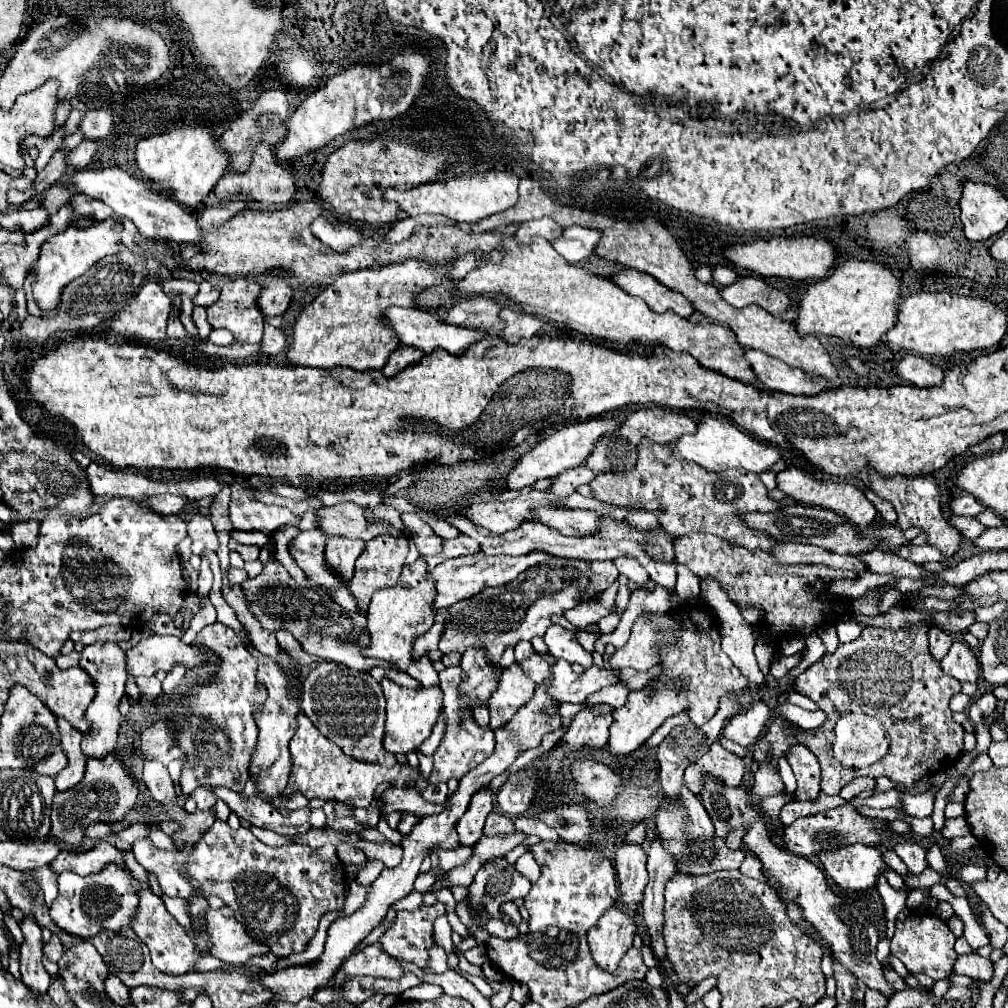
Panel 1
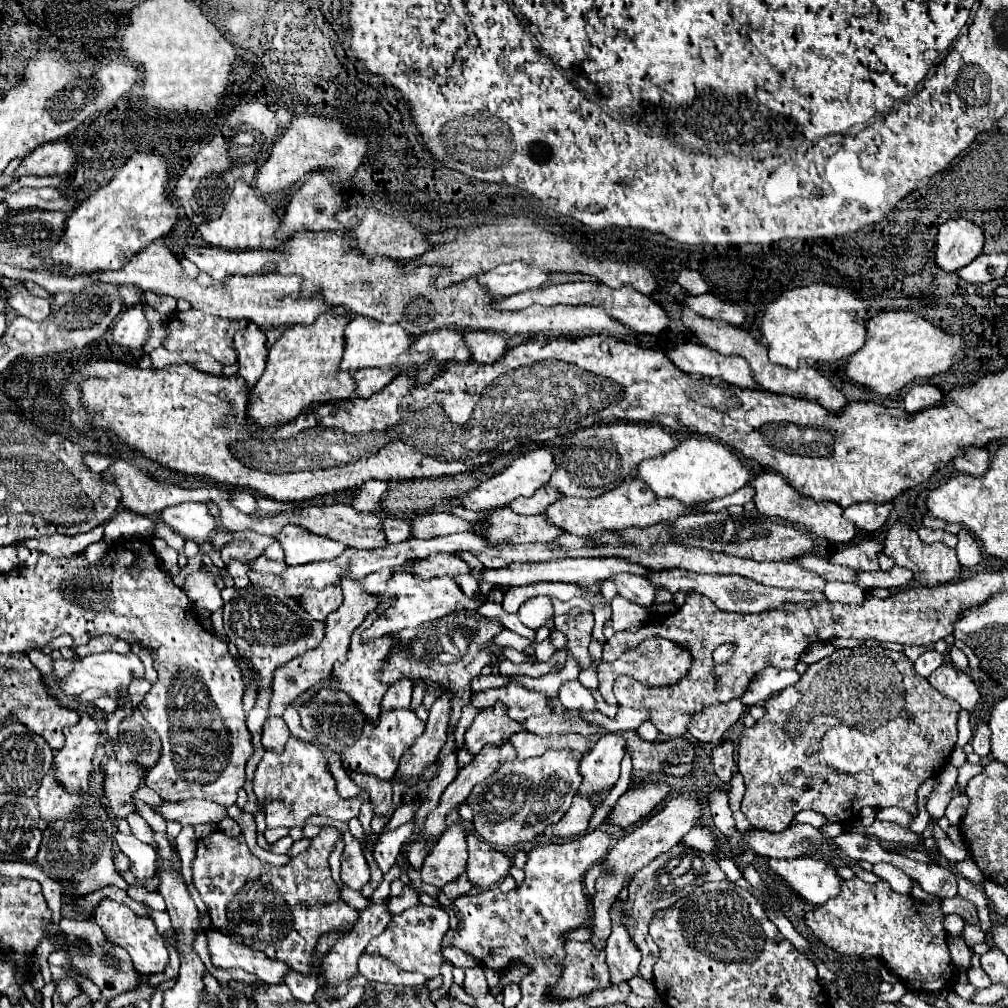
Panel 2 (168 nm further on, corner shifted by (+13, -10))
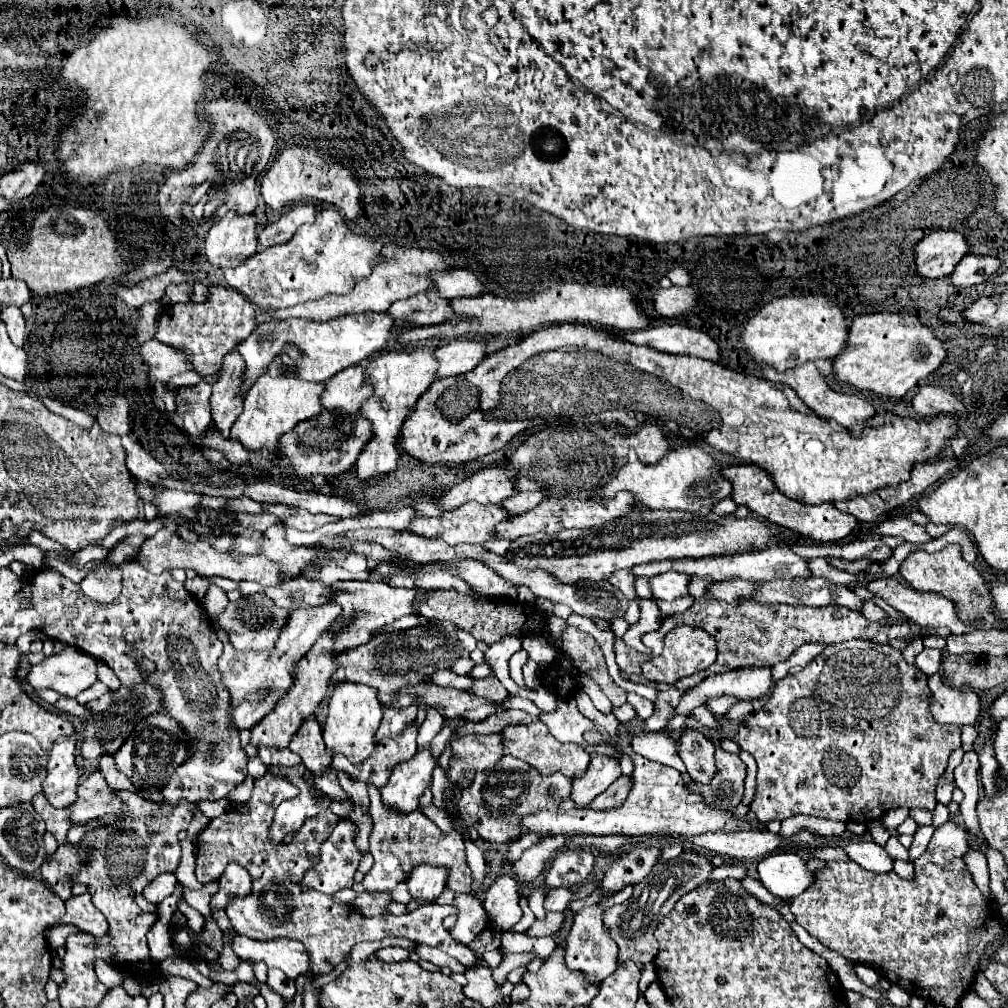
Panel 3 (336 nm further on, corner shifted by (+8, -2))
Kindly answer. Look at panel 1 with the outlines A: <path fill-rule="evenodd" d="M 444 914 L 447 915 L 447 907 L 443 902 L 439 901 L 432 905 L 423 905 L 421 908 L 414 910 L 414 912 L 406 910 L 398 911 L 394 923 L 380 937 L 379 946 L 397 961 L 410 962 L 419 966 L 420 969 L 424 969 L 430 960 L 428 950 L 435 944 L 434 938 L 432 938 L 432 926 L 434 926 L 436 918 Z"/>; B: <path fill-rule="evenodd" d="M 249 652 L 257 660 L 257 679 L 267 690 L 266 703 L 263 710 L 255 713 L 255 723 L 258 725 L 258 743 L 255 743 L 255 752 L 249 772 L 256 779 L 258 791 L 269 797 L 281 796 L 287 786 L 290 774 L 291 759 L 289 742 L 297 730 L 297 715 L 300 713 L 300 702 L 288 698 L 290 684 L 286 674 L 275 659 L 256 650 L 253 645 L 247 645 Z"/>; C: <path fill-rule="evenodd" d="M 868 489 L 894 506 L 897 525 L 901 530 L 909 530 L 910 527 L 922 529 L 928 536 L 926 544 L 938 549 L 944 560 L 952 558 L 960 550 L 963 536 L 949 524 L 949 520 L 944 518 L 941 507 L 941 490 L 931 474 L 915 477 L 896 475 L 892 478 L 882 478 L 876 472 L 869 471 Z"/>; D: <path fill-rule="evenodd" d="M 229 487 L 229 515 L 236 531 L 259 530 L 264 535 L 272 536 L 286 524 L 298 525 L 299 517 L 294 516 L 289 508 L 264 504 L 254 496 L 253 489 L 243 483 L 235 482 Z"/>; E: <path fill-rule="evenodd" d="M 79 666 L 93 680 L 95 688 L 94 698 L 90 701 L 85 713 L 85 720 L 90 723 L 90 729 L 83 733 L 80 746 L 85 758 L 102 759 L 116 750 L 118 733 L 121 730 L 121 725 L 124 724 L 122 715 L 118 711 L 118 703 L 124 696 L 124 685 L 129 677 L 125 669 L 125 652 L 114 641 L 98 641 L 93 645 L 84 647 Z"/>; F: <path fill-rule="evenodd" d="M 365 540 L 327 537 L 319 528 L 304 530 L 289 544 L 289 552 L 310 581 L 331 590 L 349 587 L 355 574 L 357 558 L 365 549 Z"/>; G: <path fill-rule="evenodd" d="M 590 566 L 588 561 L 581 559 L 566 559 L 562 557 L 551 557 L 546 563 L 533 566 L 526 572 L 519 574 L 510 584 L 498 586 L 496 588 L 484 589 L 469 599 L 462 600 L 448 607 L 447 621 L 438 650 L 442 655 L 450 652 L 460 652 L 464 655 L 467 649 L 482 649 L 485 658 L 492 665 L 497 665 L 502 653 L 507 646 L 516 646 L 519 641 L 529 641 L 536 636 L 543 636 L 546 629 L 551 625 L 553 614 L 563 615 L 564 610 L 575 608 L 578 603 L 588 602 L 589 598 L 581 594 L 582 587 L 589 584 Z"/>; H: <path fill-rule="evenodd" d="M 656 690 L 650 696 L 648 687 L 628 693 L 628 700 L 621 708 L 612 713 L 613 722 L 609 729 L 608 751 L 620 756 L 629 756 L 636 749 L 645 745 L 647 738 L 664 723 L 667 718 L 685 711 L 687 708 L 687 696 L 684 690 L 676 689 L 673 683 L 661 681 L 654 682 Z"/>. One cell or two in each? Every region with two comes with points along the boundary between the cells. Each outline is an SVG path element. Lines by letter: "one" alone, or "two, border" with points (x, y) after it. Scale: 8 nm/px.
A: one
B: one
C: one
D: one
E: one
F: two, border (327, 537), (324, 547), (326, 564), (341, 579), (345, 586)
G: one
H: one

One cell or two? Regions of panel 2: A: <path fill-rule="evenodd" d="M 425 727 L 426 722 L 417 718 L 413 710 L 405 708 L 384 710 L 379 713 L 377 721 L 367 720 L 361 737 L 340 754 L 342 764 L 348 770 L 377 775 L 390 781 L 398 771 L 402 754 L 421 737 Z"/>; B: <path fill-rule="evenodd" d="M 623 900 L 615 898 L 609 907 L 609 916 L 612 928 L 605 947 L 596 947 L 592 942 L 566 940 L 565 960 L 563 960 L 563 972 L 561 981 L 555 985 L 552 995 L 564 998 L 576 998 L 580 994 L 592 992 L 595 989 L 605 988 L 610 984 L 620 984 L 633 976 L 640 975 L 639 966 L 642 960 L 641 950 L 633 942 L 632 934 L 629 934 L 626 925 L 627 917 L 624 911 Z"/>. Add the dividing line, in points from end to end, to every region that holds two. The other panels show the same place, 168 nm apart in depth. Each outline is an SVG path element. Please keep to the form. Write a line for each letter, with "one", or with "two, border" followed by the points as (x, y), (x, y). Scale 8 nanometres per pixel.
A: one
B: two, border (604, 947), (605, 961), (611, 983)

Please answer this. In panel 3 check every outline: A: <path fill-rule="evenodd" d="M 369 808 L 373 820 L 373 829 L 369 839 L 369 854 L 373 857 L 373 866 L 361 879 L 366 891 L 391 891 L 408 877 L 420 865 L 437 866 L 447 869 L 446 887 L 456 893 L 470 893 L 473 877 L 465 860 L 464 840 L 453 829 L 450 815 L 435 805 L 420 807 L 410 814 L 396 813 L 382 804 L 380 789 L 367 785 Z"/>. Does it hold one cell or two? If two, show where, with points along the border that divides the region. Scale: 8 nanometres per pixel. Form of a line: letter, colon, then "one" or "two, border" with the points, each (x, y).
A: two, border (418, 809), (443, 831), (452, 830)

